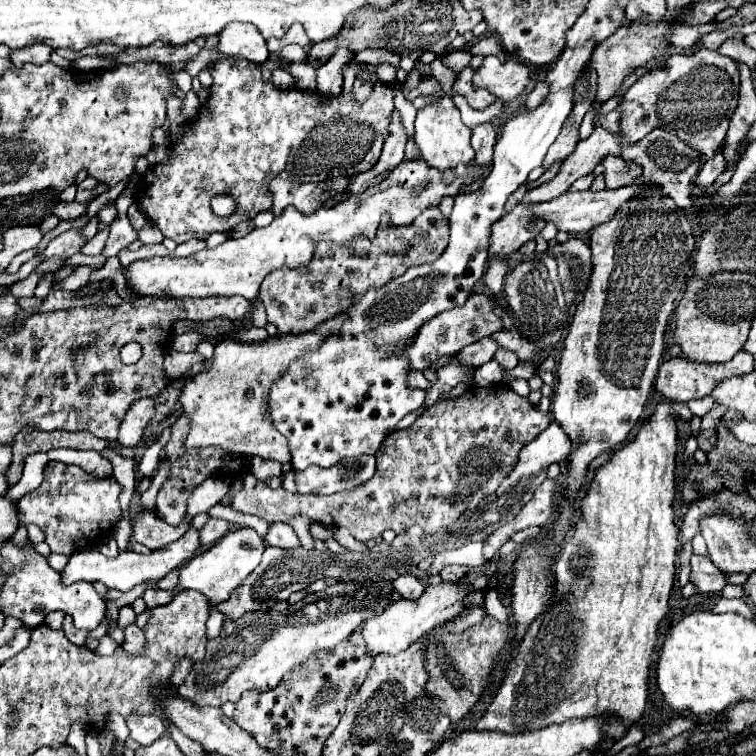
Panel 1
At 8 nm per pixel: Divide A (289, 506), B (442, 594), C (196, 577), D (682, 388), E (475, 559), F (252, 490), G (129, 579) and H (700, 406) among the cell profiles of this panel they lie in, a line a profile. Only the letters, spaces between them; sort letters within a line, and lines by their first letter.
A F
B
C
D
E
G
H

